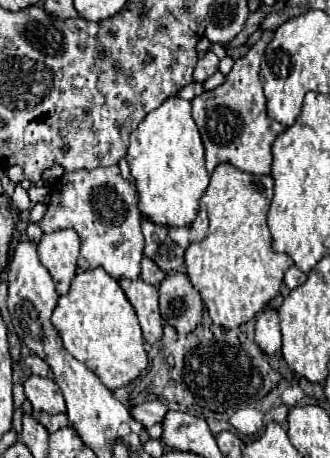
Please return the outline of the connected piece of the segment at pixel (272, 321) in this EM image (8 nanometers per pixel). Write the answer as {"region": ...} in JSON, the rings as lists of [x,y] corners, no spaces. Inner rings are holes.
{"region":[[[265,310],[257,316],[255,326],[255,344],[267,352],[277,354],[281,350],[281,330],[279,330],[279,316],[275,310]]]}

